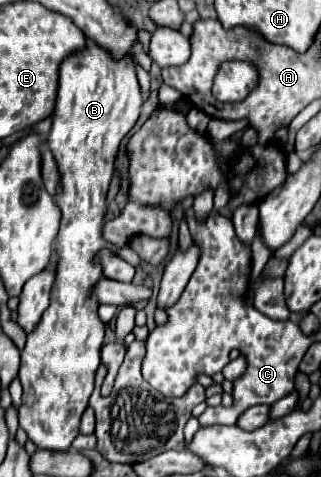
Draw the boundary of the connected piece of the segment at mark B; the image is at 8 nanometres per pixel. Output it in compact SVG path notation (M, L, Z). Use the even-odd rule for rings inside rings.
M87 41L85 49L63 61L59 75L57 103L53 113L53 127L47 137L47 145L59 169L59 193L55 195L55 205L61 209L61 229L53 245L53 253L57 253L57 279L51 287L51 305L45 309L43 319L35 327L35 333L27 335L25 349L21 351L21 369L19 369L19 381L23 385L19 427L25 429L27 437L39 449L67 451L71 447L73 439L79 433L79 419L93 393L95 371L101 363L99 351L106 326L97 315L99 301L91 293L95 283L103 277L103 269L97 263L97 253L101 249L109 249L113 255L119 255L134 267L141 263L139 255L131 247L115 247L113 243L103 239L103 225L107 215L107 191L115 171L115 157L119 153L119 145L123 137L137 123L141 105L143 105L143 97L135 77L135 67L129 57L121 61L113 61L107 55L107 51L99 49L93 41Z

